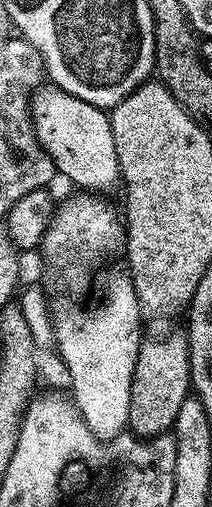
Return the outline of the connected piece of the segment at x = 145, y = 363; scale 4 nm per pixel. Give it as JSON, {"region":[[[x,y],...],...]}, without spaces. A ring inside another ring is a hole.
{"region":[[[184,334],[169,335],[166,339],[146,338],[139,349],[131,381],[128,430],[143,439],[156,439],[166,434],[179,413],[179,405],[190,395],[188,338]]]}

